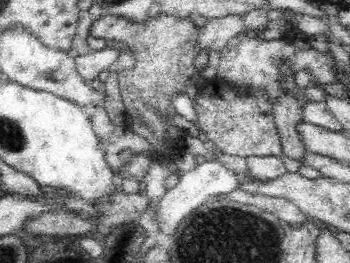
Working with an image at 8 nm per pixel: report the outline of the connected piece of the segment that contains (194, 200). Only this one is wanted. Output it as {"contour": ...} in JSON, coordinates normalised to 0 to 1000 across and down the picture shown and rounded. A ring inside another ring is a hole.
{"contour":[[[623,608],[586,612],[566,624],[546,654],[520,662],[511,700],[480,722],[457,760],[451,829],[460,844],[460,875],[471,890],[497,890],[511,848],[546,814],[566,783],[586,776],[591,757],[603,757],[626,738],[654,738],[683,715],[691,677],[671,665],[666,650],[637,631]]]}

